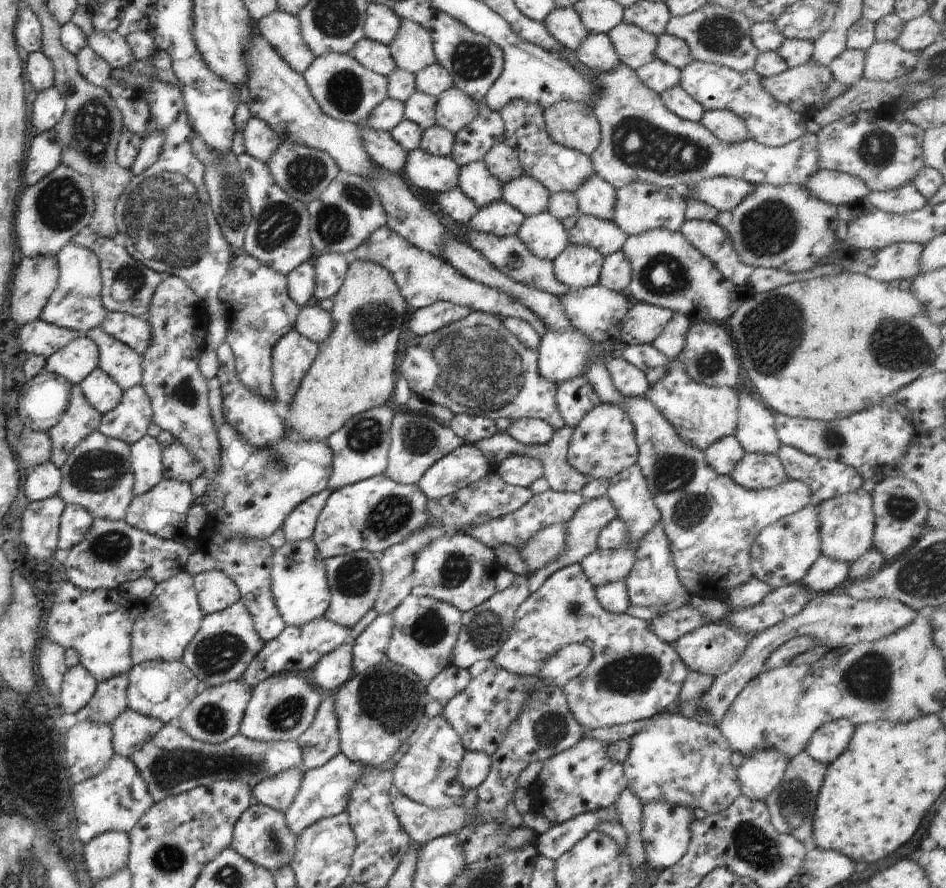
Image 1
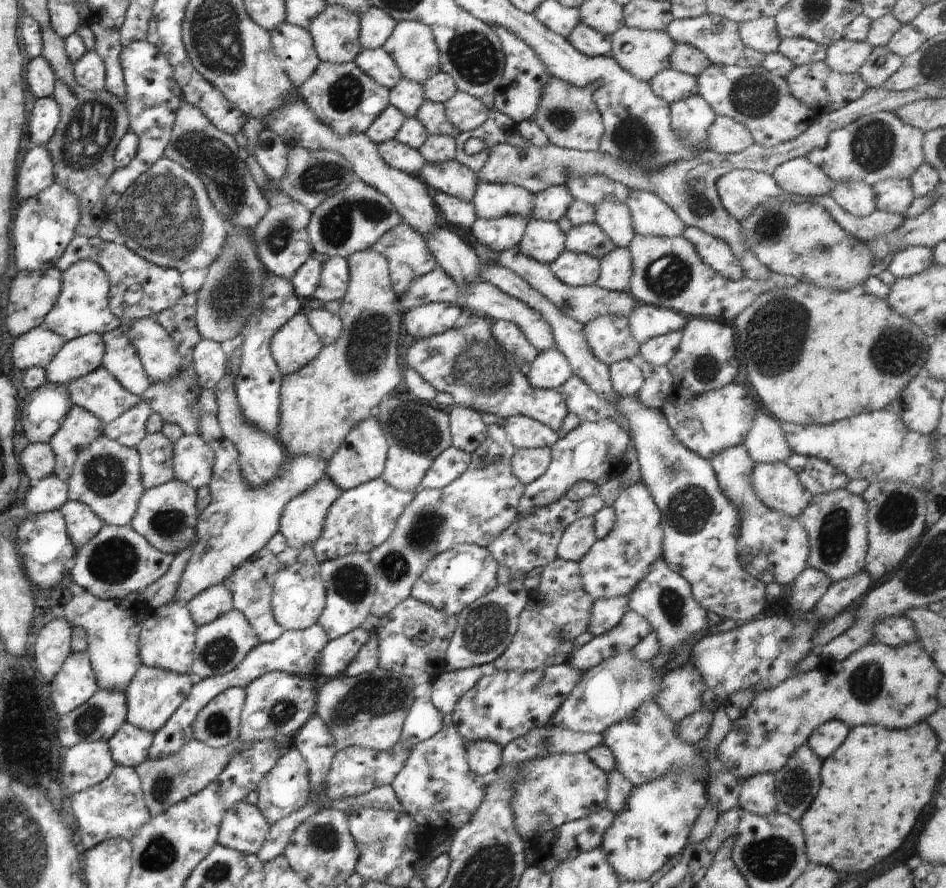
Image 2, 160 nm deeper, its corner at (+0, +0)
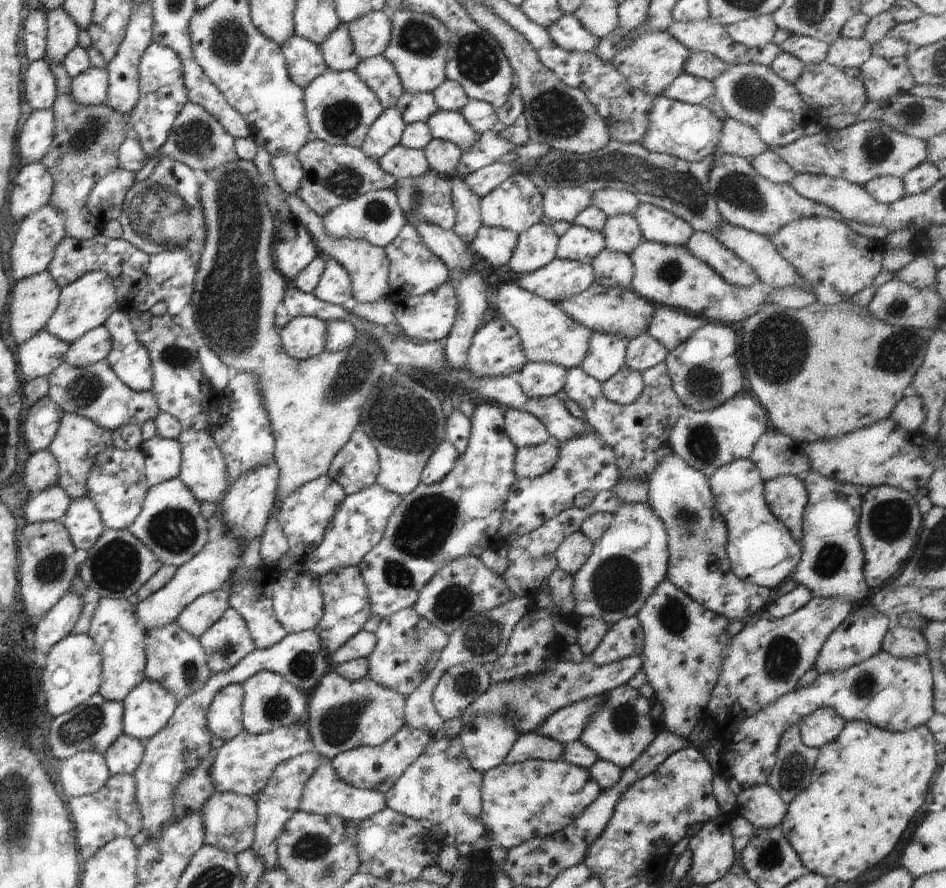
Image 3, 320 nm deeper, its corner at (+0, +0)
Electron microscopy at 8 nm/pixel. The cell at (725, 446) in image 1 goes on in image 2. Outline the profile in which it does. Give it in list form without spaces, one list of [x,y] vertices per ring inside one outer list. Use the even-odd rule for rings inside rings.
[[[744,445],[727,448],[715,457],[711,465],[726,498],[739,513],[739,535],[736,541],[738,560],[748,574],[764,584],[781,584],[785,589],[794,584],[797,576],[807,568],[810,554],[806,529],[798,519],[785,517],[768,508],[753,489],[754,462]]]

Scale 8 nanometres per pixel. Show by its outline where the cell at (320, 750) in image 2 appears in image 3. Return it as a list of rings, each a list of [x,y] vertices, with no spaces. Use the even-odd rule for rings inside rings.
[[[321,756],[321,765],[305,782],[298,810],[329,817],[336,815],[349,821],[361,822],[380,812],[386,806],[384,795],[381,792],[359,789],[345,783],[332,768],[331,760]]]

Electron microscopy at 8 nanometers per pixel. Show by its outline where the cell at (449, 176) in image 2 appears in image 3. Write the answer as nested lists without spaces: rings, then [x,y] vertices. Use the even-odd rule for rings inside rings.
[[[452,174],[449,176],[449,180],[455,210],[455,223],[451,229],[457,237],[460,237],[465,243],[471,244],[483,225],[479,210],[481,198],[471,191],[462,177]]]

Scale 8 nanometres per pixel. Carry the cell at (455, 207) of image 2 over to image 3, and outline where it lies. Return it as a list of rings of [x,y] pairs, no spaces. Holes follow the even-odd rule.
[[[430,169],[420,176],[398,180],[396,184],[392,189],[396,193],[400,210],[407,218],[407,222],[411,220],[411,214],[414,214],[414,216],[446,230],[450,230],[454,226],[455,210],[449,177],[439,176]]]

